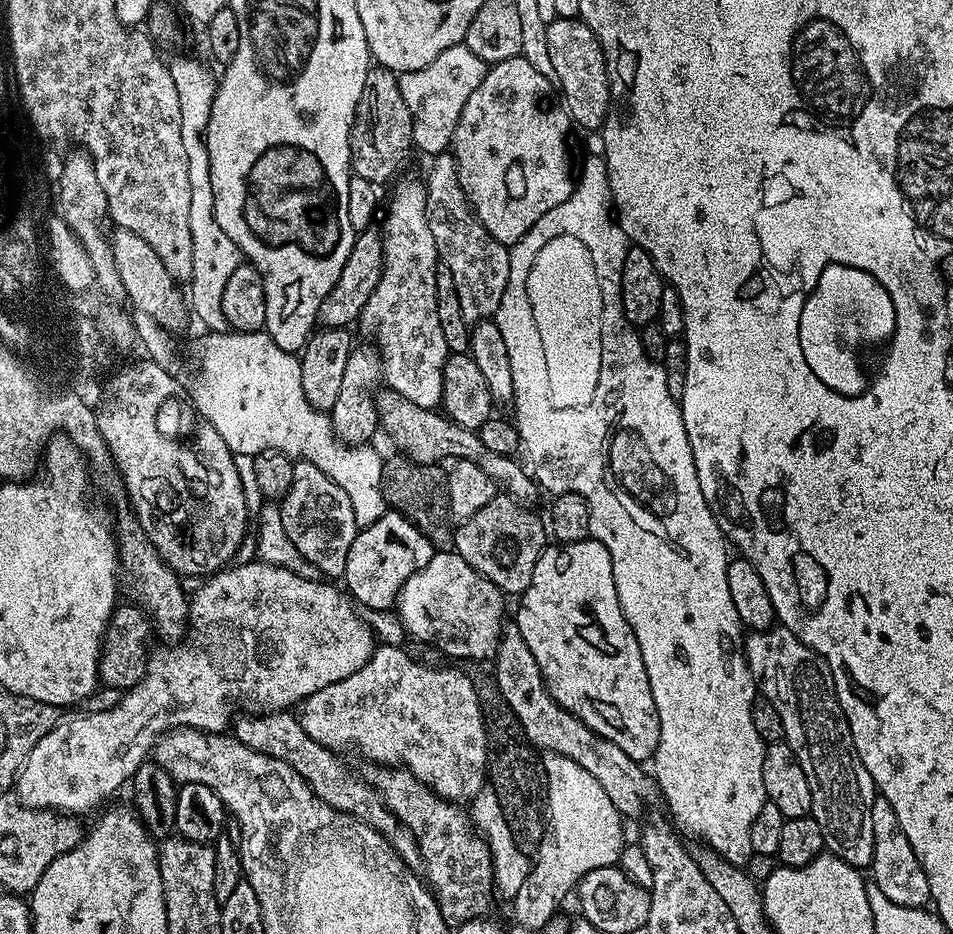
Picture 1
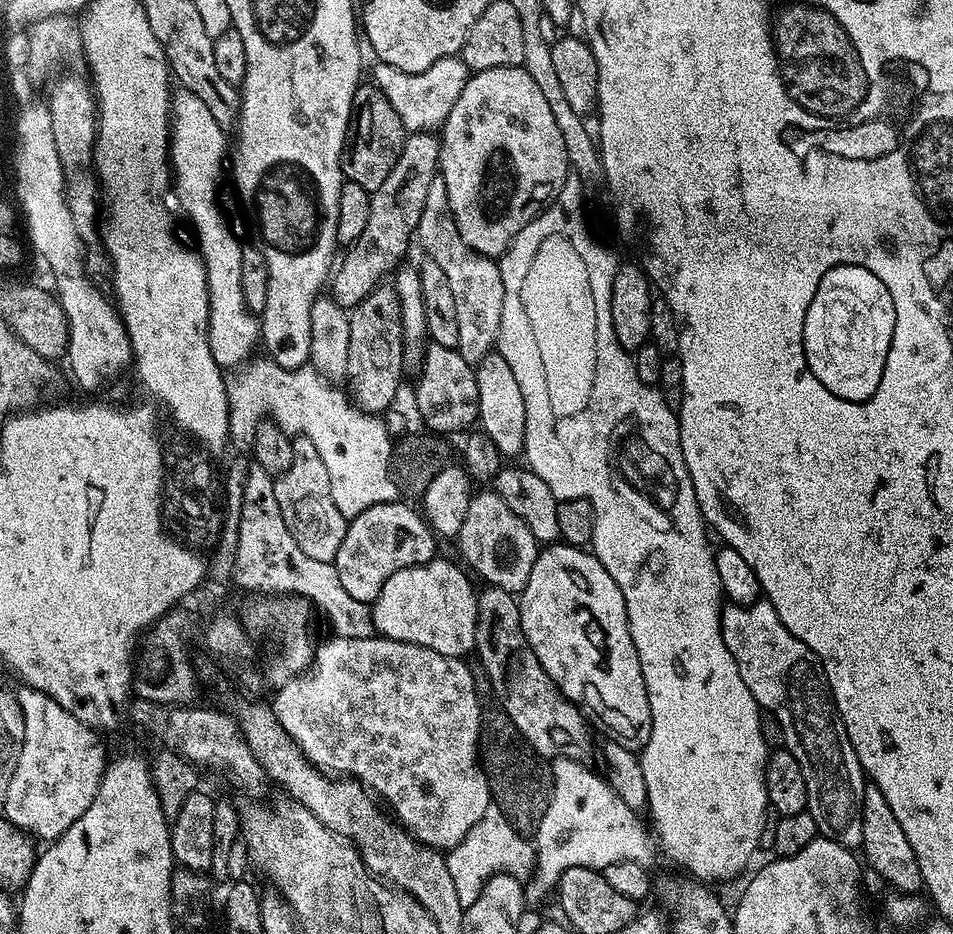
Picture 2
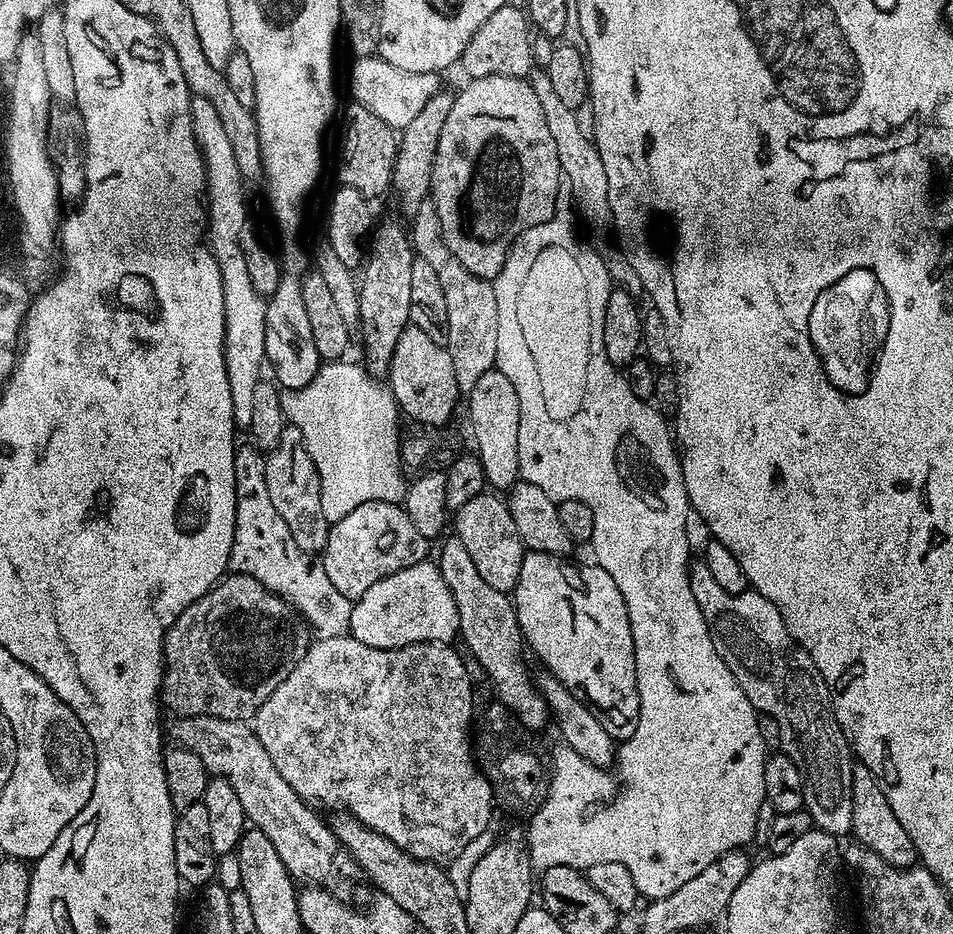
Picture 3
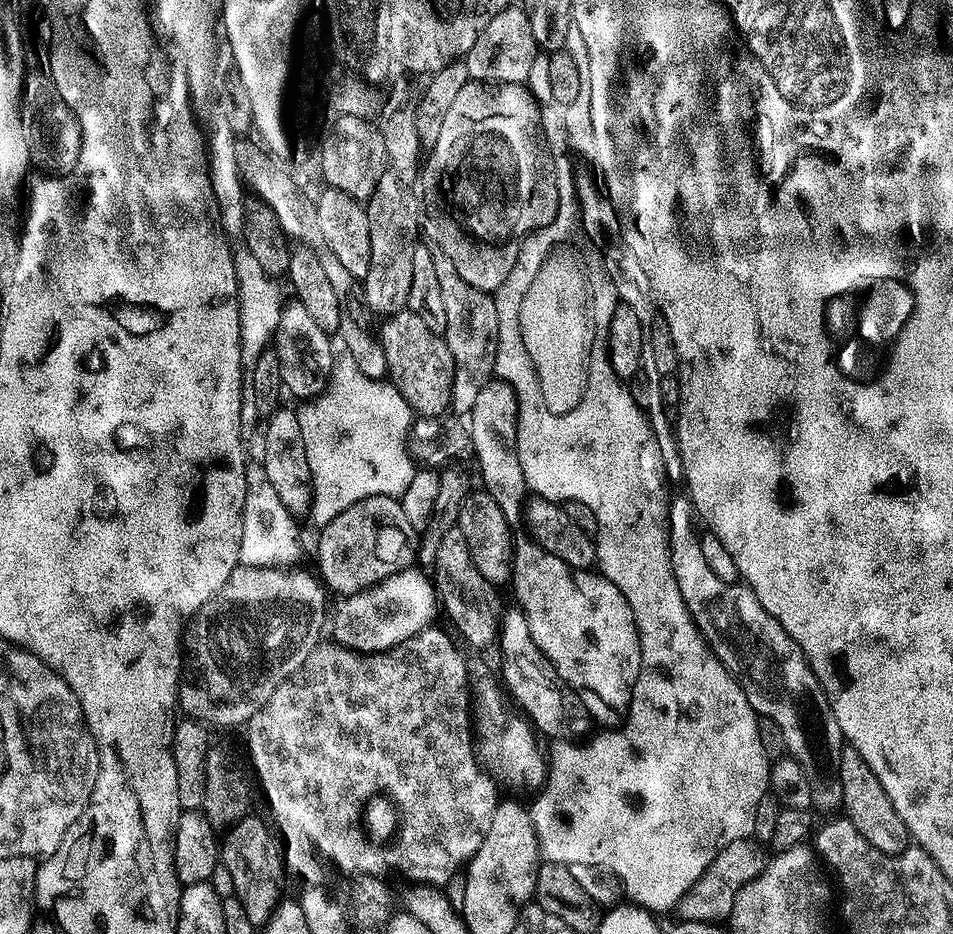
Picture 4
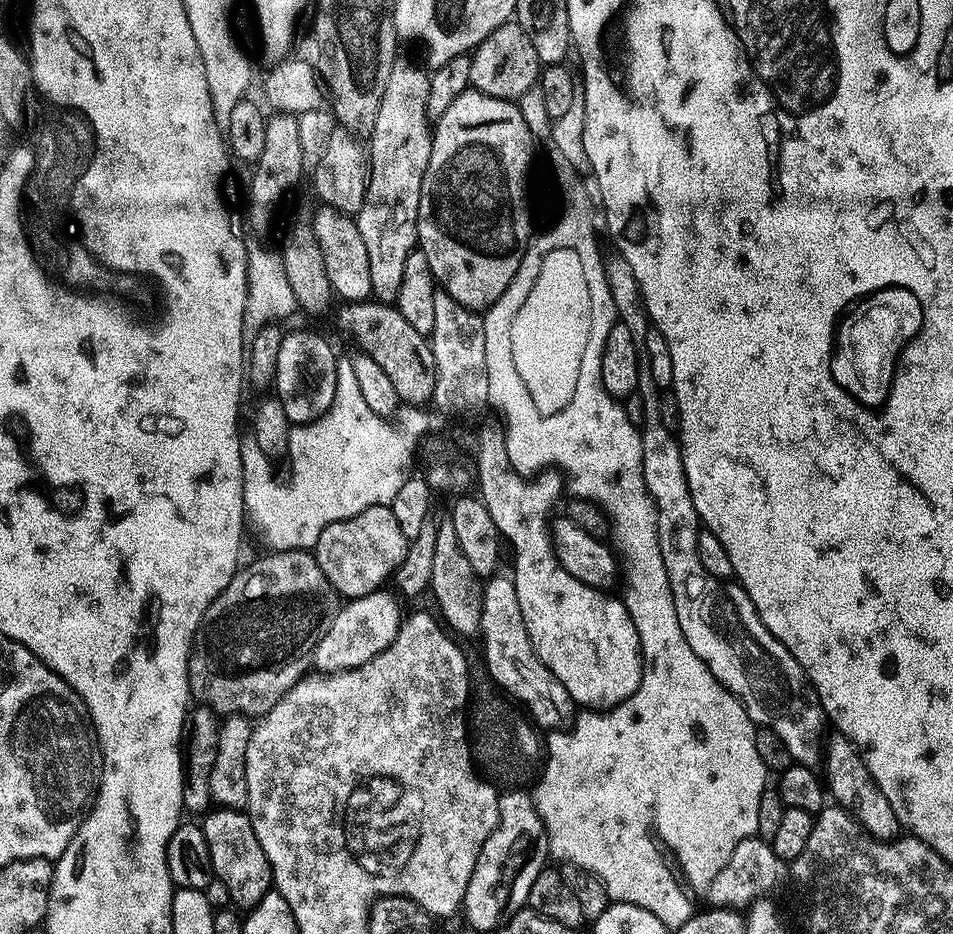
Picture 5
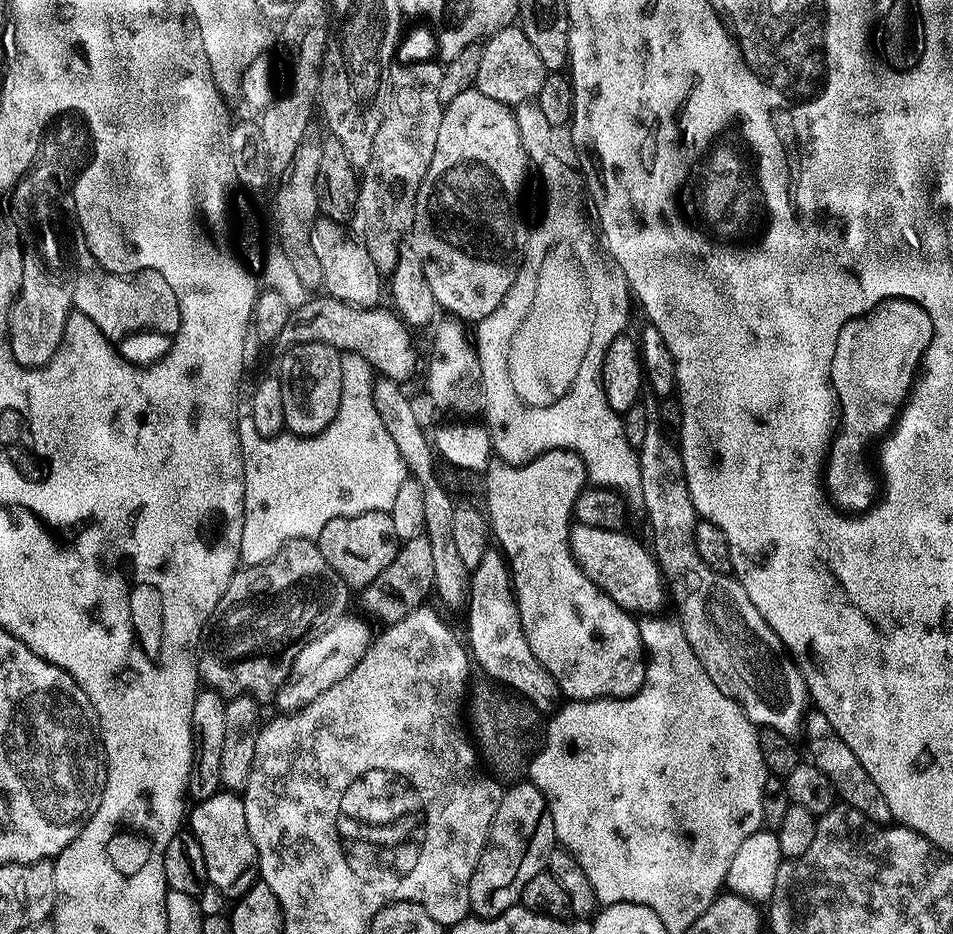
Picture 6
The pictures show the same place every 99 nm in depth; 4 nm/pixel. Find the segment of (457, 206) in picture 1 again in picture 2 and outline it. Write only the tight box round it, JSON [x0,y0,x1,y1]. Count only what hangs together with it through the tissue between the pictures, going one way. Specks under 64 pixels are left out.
[416,174,504,365]

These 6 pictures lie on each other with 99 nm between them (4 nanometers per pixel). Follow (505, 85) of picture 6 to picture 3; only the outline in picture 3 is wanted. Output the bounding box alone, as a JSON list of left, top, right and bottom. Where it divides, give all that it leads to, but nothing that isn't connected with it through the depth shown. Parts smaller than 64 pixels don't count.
[459,2,534,80]

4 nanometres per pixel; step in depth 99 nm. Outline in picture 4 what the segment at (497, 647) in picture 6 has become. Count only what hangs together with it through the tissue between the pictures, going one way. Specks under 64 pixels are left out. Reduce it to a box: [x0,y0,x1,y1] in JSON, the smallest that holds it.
[498,606,590,742]

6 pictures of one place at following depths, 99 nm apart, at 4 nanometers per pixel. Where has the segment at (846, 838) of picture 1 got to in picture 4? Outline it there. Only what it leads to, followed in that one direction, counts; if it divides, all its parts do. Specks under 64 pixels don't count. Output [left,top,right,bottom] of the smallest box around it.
[668,495,842,812]

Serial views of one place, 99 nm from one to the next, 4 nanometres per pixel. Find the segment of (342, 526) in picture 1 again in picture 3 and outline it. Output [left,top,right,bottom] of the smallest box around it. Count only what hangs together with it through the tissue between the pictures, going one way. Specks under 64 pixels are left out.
[265,426,328,554]

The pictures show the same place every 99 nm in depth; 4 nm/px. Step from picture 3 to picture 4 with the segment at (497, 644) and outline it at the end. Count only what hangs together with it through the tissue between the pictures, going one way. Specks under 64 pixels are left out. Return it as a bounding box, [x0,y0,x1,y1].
[434,527,502,650]

